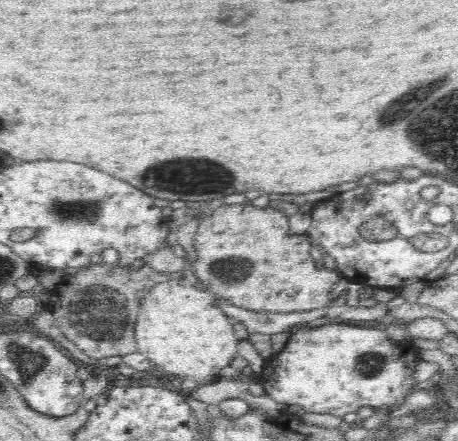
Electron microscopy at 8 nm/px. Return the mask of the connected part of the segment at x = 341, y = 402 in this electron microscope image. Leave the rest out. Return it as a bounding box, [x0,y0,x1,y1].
[260,323,421,419]

